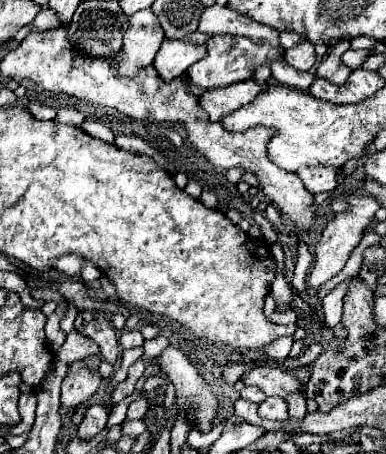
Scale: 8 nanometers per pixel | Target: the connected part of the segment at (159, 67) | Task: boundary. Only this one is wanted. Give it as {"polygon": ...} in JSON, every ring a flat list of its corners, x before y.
{"polygon":[[164,39,156,59,154,59,154,67,158,71,158,75,162,77,162,81,170,83,172,79,178,79,186,73,186,69,196,63,198,59,202,59,206,55,206,47,204,45,194,45,194,43,182,43,182,41,172,41,172,39]]}

